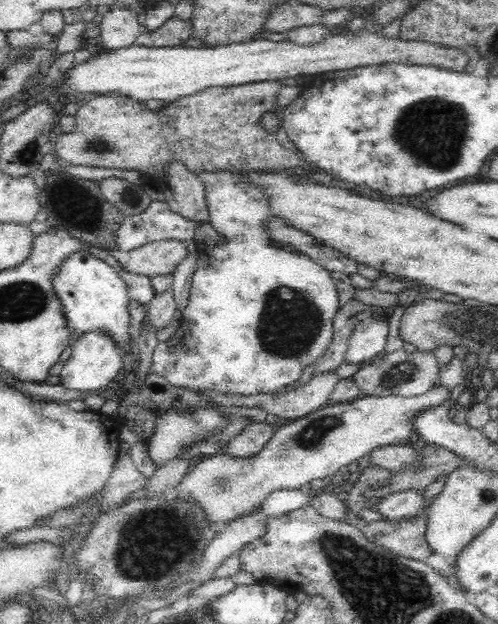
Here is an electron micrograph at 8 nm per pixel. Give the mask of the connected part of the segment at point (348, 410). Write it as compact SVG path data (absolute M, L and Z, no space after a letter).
M438 381L425 393L418 396L389 394L388 396L360 396L353 401L328 405L315 409L310 414L296 419L280 427L268 444L263 446L255 458L238 460L228 454L202 457L197 466L187 474L179 485L178 495L206 509L213 525L232 522L236 518L248 515L252 507L262 504L272 493L278 490L298 490L303 485L309 485L313 480L323 479L333 482L341 472L352 462L366 455L375 446L405 444L412 430L415 430L416 418L426 410L440 408L452 398L452 390L448 385Z

